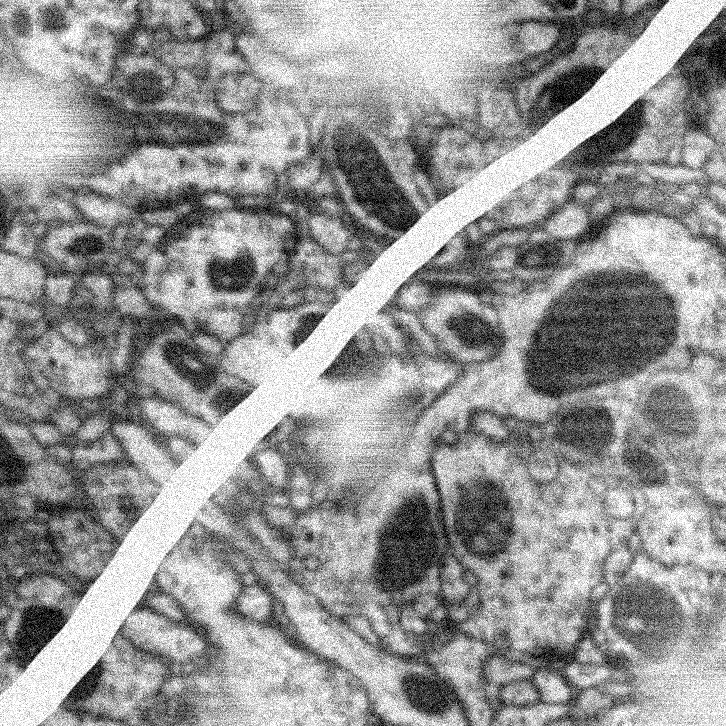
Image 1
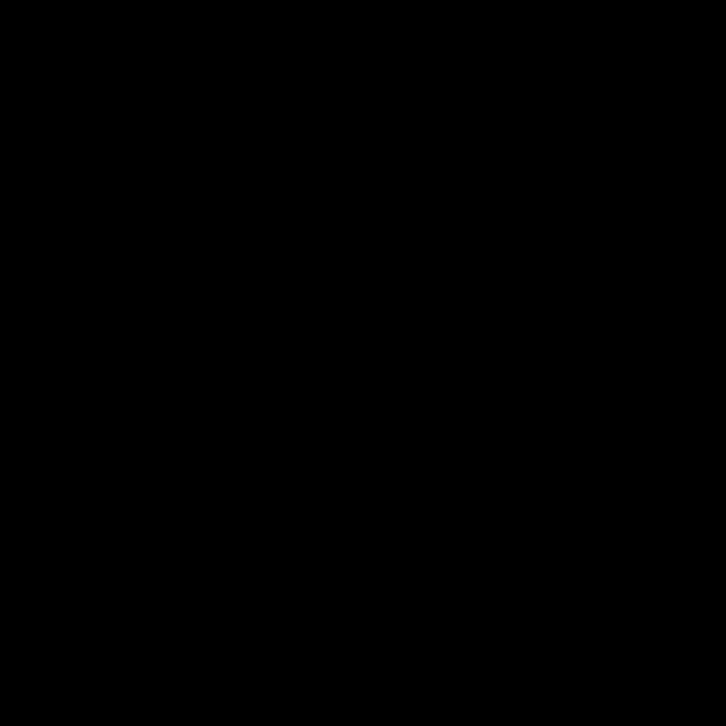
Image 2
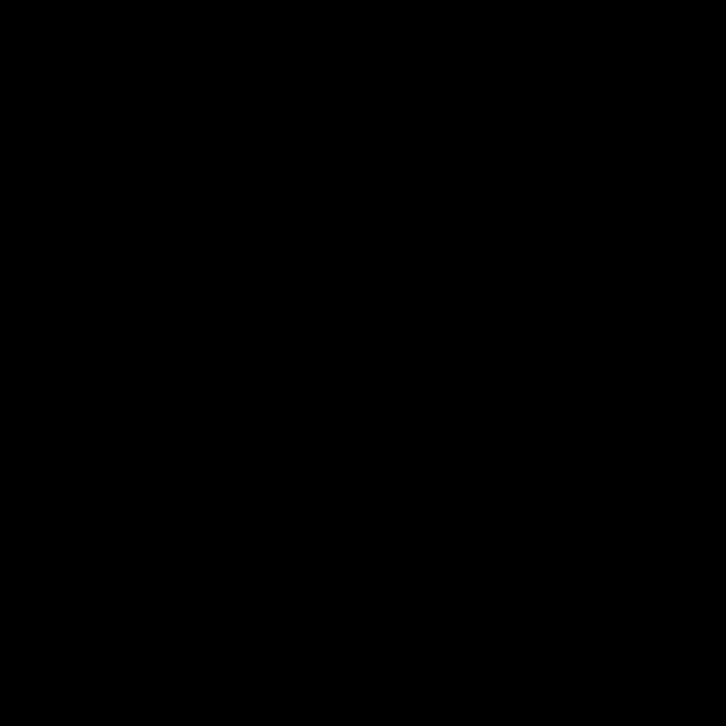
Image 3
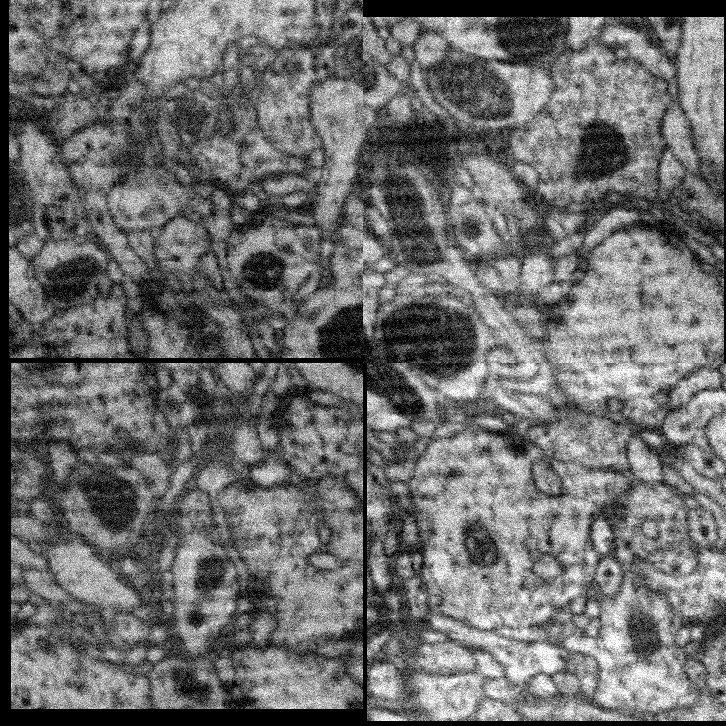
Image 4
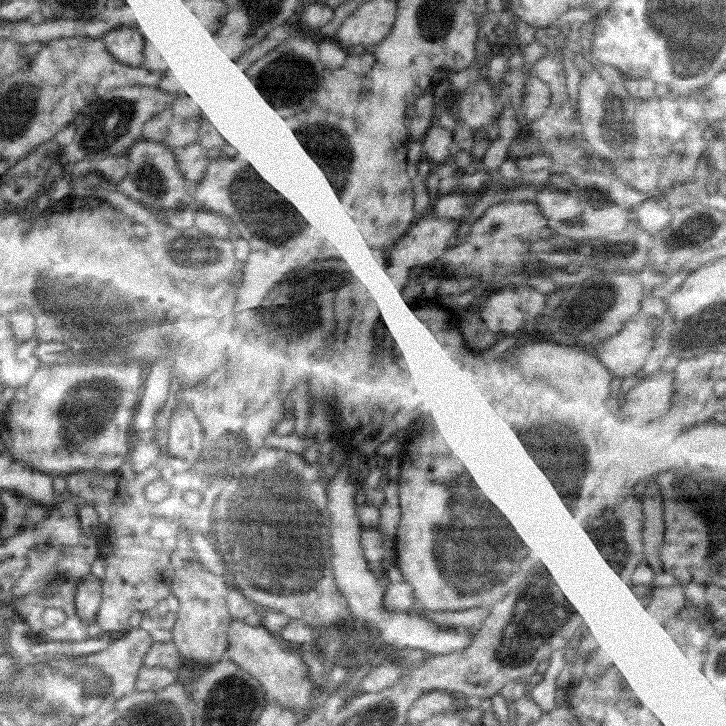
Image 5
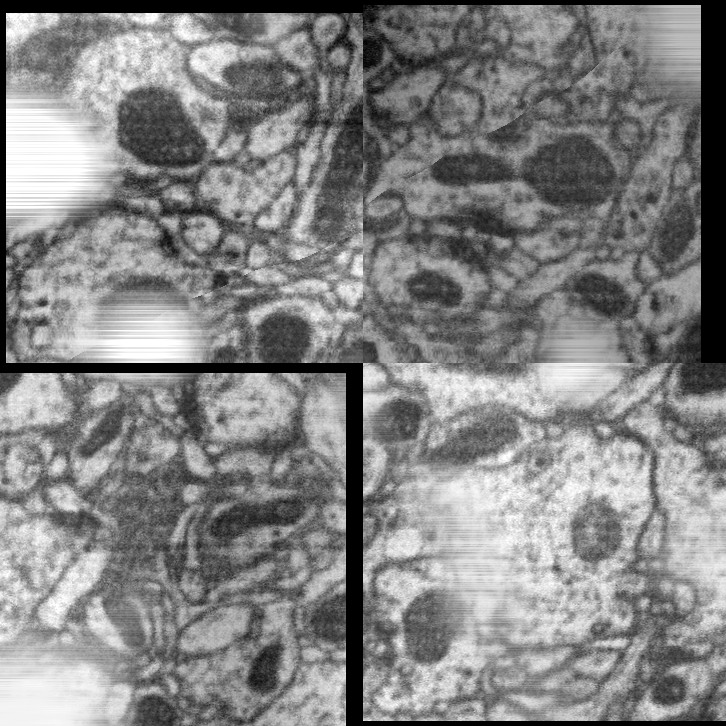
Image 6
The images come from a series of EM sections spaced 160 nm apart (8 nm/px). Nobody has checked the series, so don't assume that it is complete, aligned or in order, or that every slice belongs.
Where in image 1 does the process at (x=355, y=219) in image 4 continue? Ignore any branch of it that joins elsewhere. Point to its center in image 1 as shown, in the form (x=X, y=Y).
(x=150, y=156)

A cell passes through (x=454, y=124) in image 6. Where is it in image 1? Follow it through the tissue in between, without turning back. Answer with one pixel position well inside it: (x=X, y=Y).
(x=237, y=94)

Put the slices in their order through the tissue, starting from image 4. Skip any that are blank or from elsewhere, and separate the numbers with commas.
4, 6, 1, 5

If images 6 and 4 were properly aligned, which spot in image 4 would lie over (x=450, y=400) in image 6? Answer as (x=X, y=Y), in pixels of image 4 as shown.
(x=622, y=390)

